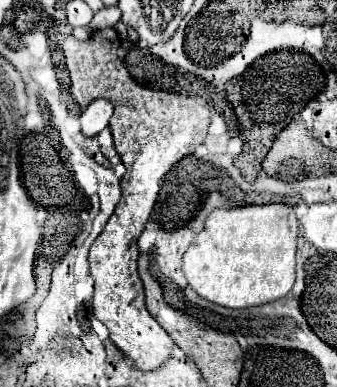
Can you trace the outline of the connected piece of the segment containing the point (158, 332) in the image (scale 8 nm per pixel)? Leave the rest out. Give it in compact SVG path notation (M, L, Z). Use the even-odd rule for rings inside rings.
M115 29L95 31L85 43L69 37L63 41L61 49L67 59L71 91L77 103L89 105L91 101L103 97L115 107L109 129L115 139L115 149L127 167L127 173L121 179L121 201L103 233L91 245L89 253L91 275L95 279L95 293L91 301L93 315L109 329L109 339L123 355L127 355L141 371L153 371L171 357L173 339L145 307L143 283L137 275L137 239L151 217L165 173L205 141L211 109L201 97L155 91L131 79L127 67L117 57L119 37Z

